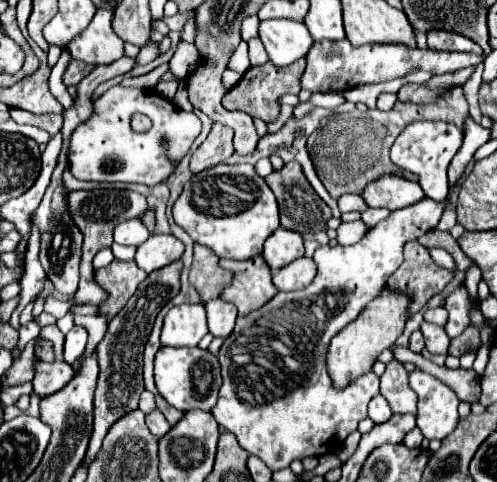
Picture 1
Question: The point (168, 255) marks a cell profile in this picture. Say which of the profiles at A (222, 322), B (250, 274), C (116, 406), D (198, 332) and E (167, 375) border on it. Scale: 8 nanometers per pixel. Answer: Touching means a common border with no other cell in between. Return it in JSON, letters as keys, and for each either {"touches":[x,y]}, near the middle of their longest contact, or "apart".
{"A":"apart","B":"apart","C":{"touches":[164,266]},"D":"apart","E":"apart"}

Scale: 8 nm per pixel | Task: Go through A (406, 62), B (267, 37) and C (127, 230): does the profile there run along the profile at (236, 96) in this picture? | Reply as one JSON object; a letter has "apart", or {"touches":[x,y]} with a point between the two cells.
{"A":{"touches":[301,72]},"B":{"touches":[286,65]},"C":"apart"}

